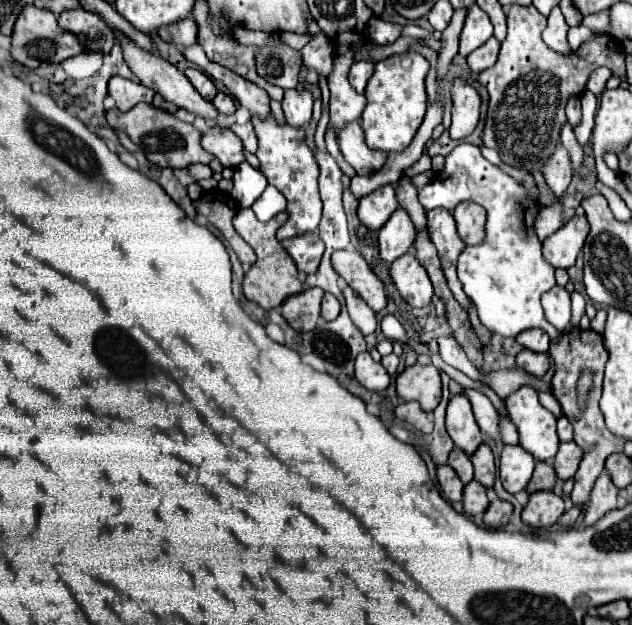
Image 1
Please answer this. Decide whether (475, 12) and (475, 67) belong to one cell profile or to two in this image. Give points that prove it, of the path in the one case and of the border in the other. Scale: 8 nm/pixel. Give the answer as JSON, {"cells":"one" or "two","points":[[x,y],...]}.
{"cells":"two","points":[[466,58],[472,51],[484,45],[493,36]]}

